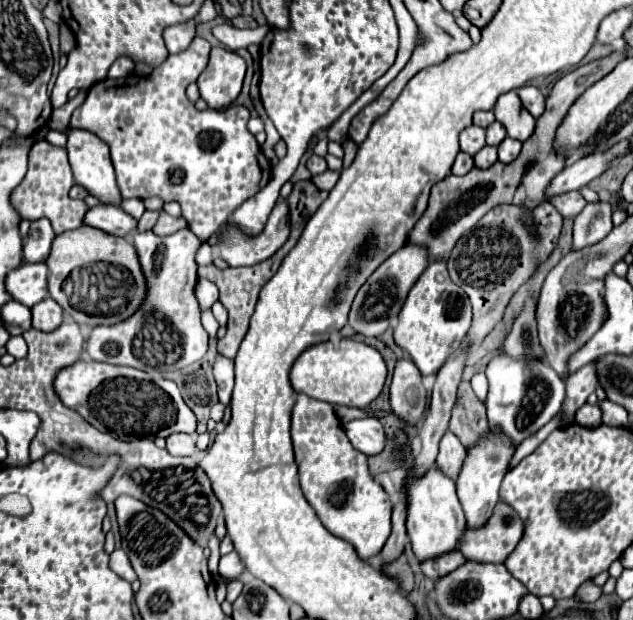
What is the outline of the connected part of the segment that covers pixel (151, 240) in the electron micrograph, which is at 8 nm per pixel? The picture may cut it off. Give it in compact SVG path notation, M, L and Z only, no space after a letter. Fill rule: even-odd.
M150 229L136 233L134 245L140 263L144 265L144 275L148 277L148 301L144 303L144 309L132 317L132 321L122 321L120 325L110 327L94 327L88 337L88 357L112 365L154 371L172 365L168 357L170 351L176 351L174 357L178 359L184 353L186 367L208 351L208 333L200 323L200 309L194 297L194 283L198 279L196 253L202 241L190 229L182 229L166 237L160 237ZM170 345L178 345L178 349Z

